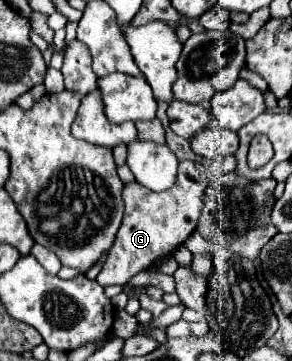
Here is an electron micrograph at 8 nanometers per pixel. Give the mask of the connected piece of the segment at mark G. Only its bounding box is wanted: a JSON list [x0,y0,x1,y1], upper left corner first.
[98,161,208,285]

